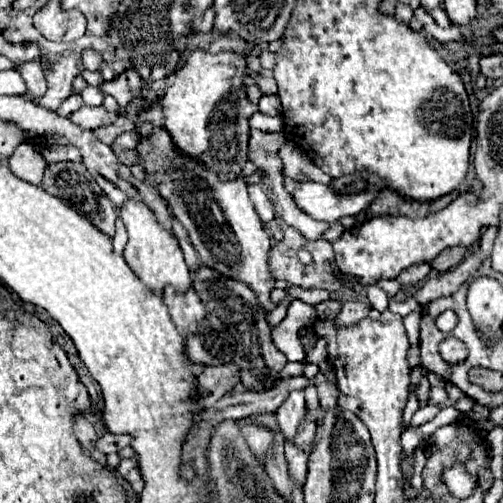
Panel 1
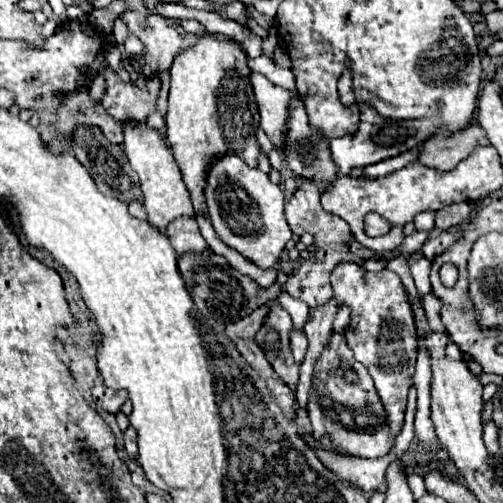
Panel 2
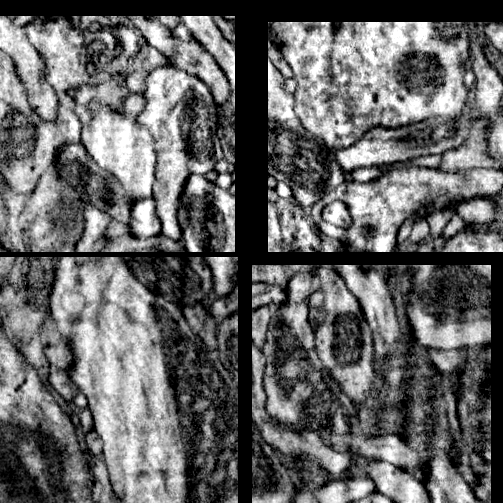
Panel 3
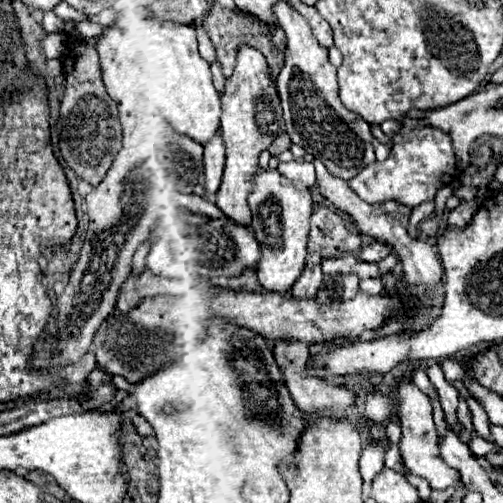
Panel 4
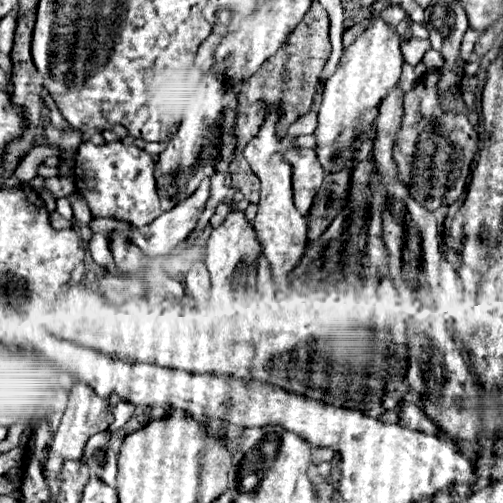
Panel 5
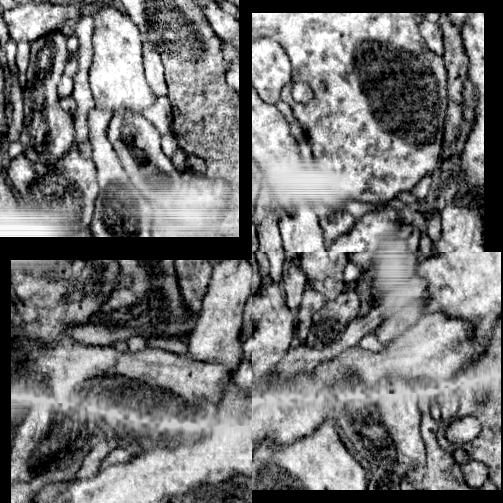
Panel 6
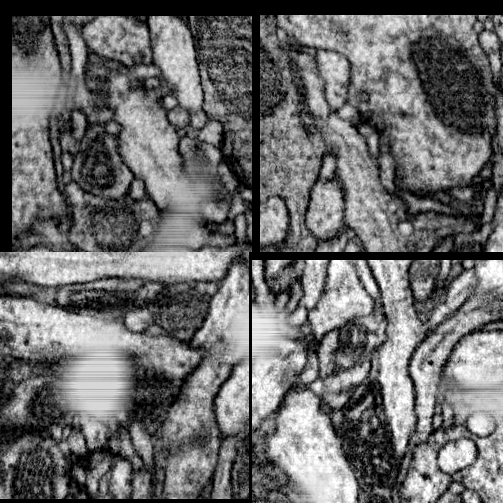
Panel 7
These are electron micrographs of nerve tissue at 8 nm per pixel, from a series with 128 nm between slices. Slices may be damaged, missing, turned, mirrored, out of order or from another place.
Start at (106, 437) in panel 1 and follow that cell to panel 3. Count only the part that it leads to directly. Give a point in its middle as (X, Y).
(67, 389)

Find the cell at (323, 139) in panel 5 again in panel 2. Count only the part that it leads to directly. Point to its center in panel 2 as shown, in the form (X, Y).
(165, 199)

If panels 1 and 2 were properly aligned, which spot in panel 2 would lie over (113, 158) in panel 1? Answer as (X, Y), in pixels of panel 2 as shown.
(122, 109)

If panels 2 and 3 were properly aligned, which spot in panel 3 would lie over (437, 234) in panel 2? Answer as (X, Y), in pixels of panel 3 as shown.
(427, 244)

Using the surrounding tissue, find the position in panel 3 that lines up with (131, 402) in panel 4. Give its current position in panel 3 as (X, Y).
(81, 408)

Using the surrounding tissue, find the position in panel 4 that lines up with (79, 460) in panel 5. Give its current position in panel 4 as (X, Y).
(402, 441)

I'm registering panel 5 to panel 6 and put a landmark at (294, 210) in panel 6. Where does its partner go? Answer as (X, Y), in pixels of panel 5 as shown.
(188, 151)

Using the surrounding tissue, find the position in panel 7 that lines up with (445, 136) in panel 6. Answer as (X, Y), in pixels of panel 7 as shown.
(501, 141)

